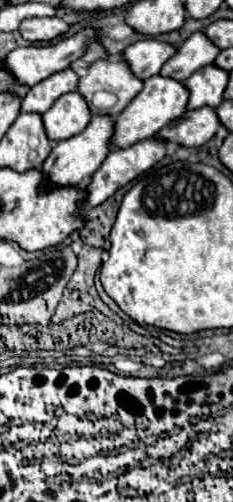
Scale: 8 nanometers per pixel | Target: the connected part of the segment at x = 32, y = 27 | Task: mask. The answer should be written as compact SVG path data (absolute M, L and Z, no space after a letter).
M33 17L25 19L21 23L21 35L23 39L35 43L35 41L53 41L59 35L65 35L69 31L69 25L59 17Z

